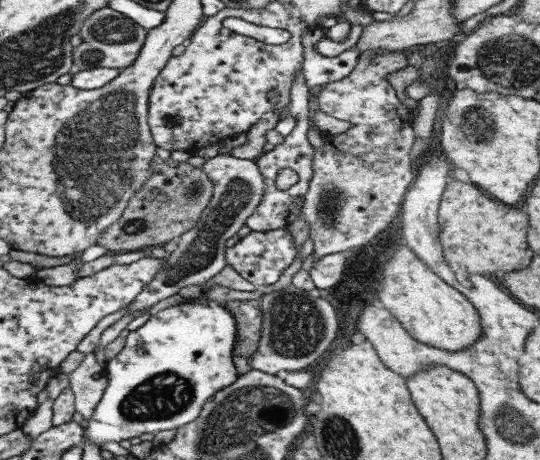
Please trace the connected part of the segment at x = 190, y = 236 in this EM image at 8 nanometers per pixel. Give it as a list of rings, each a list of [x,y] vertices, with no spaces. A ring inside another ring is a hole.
[[[217,154],[212,158],[204,158],[200,169],[212,182],[211,198],[201,210],[198,221],[175,239],[177,244],[175,250],[169,252],[169,256],[165,256],[165,265],[161,267],[159,274],[155,274],[151,282],[143,285],[141,292],[127,306],[124,316],[135,312],[143,314],[144,310],[148,310],[159,300],[178,294],[180,288],[205,284],[211,276],[218,274],[226,264],[224,260],[226,239],[236,234],[259,204],[264,182],[253,160]]]

